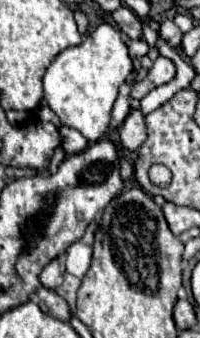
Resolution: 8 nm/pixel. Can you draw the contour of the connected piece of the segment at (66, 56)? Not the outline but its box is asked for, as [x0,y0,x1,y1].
[43,23,133,143]

